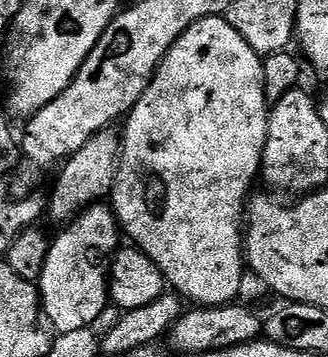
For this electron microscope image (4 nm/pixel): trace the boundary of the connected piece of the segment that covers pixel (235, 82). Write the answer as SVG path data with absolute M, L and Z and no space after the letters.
M216 16L195 22L175 42L168 51L167 57L161 61L156 74L153 75L146 93L142 93L134 109L126 116L126 122L123 124L124 131L122 130L120 168L116 174L116 184L112 186L110 206L116 213L123 234L127 238L129 235L133 239L129 240L152 258L154 265L158 265L158 269L164 274L167 286L189 304L201 307L224 307L241 298L244 271L246 275L246 208L253 194L252 182L258 179L262 171L260 162L264 156L264 146L268 136L269 114L270 104L264 92L264 59L250 47L248 41L225 16Z

